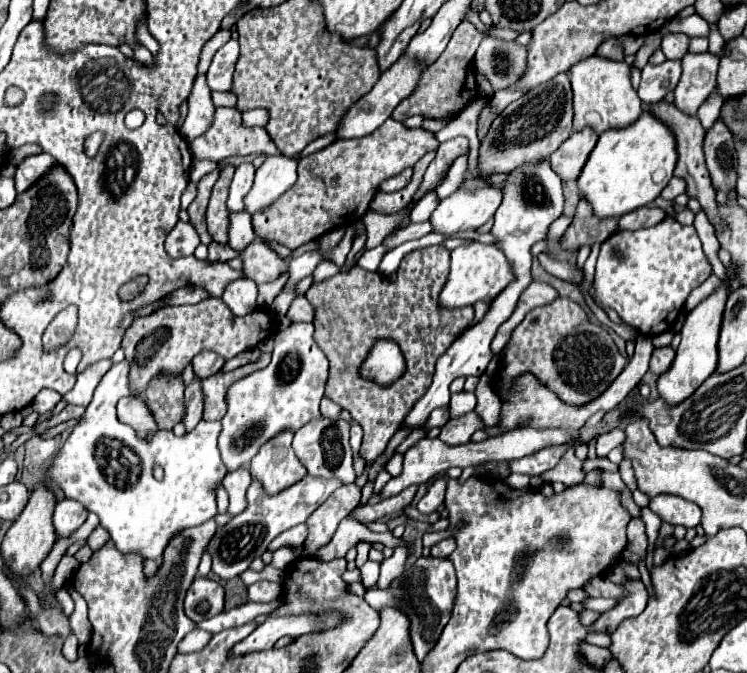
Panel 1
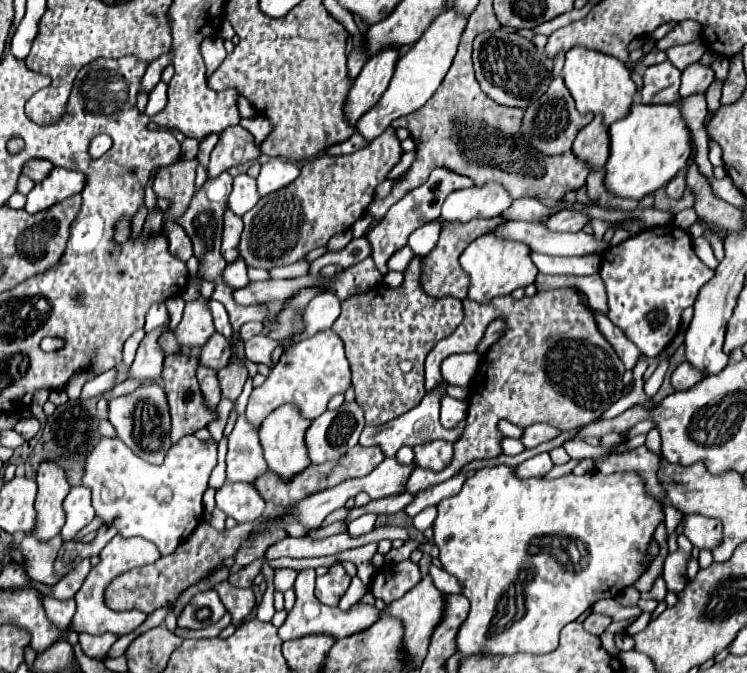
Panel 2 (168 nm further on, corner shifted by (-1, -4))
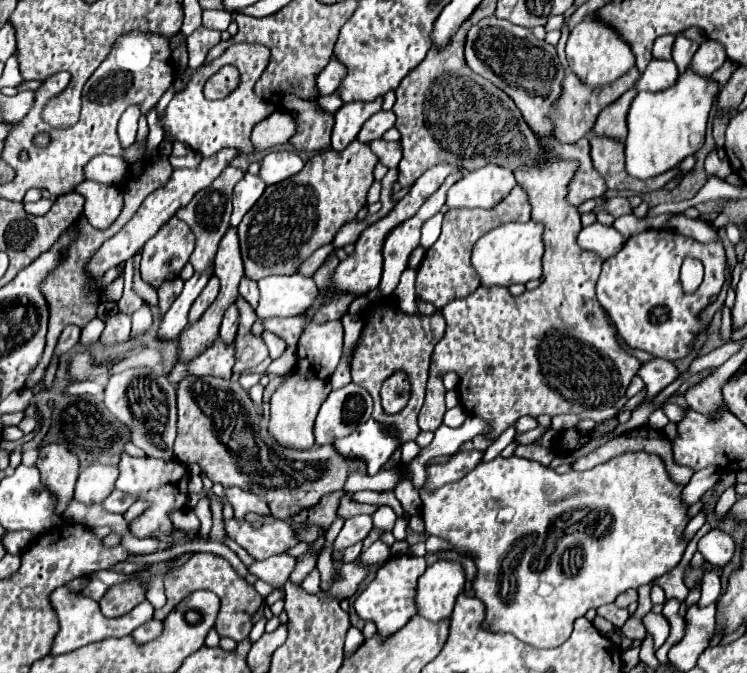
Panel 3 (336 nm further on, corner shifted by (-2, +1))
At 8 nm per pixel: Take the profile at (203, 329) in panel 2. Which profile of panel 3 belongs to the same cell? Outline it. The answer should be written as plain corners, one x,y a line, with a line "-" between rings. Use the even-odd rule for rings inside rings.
212,276
210,282
206,284
206,288
202,290
202,294
194,300
194,304
192,304
192,308
190,308
190,314
188,314
188,324
194,324
194,322
206,312
206,308
208,308
208,306
214,302
214,298
218,296
218,288
220,288
218,278

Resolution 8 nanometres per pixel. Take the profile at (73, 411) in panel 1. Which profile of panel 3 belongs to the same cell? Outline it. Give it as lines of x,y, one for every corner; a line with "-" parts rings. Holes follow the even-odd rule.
216,340
204,354
200,354
192,362
176,364
167,377
176,383
189,375
230,378
232,366
234,366
234,348
224,346
220,340

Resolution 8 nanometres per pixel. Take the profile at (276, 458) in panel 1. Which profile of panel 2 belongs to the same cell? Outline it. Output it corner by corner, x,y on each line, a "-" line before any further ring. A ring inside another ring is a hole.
293,403
281,405
279,409
275,409
275,413
271,413
267,417
267,421
261,423
259,437
261,437
261,443
263,443
265,461
269,465
269,471
277,473
283,479
291,479
311,463
309,457
307,457
307,445
305,445
305,431
309,429
309,425
311,425
311,421
305,419
299,413
299,407
293,405

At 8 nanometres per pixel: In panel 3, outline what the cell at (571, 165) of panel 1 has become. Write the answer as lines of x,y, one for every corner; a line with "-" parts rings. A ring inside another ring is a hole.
628,90
624,96
620,96
620,100
612,102
608,108
604,108
592,128
592,134
596,136
604,136
604,138
612,138
612,140
626,140
626,112
628,106
632,102
632,98
636,96
638,90

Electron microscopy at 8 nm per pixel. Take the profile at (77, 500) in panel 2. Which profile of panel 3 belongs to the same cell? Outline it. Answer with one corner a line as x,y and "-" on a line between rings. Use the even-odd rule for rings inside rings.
92,464
80,472
74,498
80,500
82,504
96,504
96,502
100,504
112,492
116,478
118,478
116,466

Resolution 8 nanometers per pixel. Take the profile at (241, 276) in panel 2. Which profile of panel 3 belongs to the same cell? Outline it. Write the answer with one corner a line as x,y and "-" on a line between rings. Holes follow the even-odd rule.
242,276
240,294
242,294
242,298
248,300
250,304
258,304
258,286
256,286
256,280
248,280
246,276

